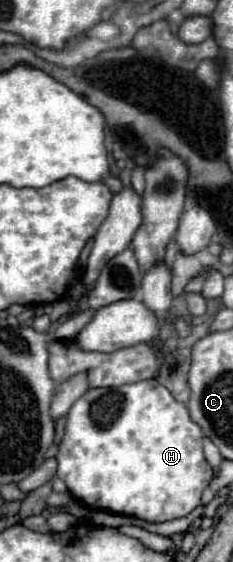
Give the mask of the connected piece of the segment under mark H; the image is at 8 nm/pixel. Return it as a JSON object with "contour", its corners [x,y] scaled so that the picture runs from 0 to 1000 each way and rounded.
{"contour":[[[670,676],[515,690],[403,690],[335,708],[283,740],[283,765],[240,808],[240,847],[283,858],[335,893],[395,907],[584,918],[627,929],[721,929],[858,900],[858,883],[910,854],[910,833],[867,804],[867,779],[876,772],[815,747],[798,719],[747,712],[730,694]]]}

